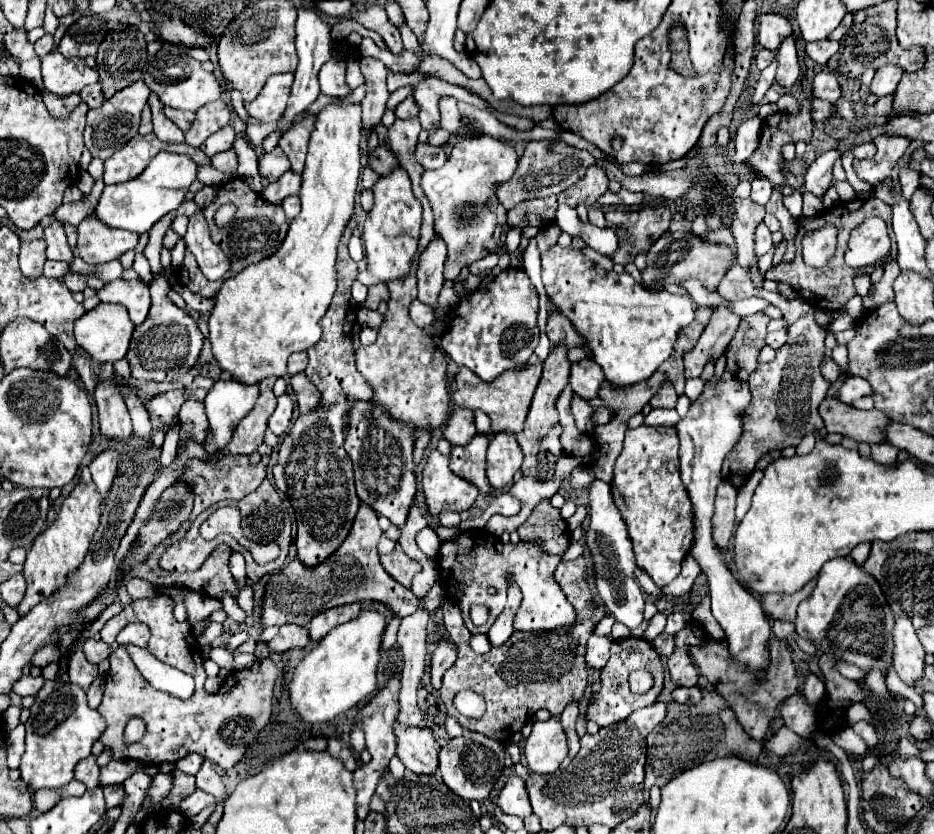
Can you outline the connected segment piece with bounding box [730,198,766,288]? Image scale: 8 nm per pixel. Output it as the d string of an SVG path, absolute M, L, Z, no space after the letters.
M751 198L733 200L735 220L730 226L736 246L738 246L738 264L752 266L752 280L754 286L762 288L762 276L758 266L754 266L754 230L763 221L766 210L764 206L752 202Z

